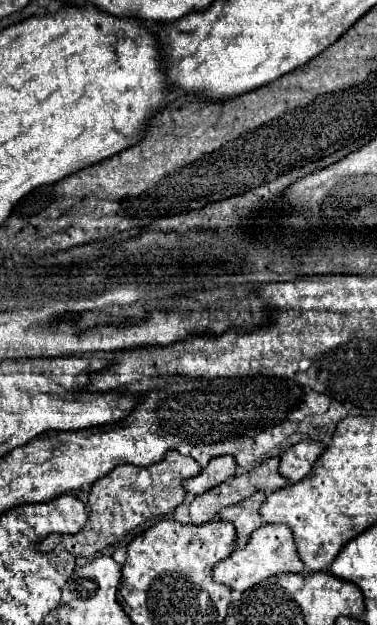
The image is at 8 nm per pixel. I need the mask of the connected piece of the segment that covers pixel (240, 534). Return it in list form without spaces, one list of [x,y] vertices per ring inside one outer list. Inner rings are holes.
[[[255,493],[251,495],[249,499],[237,503],[237,505],[231,505],[231,507],[225,507],[219,517],[225,519],[225,521],[231,521],[237,529],[237,547],[245,547],[251,533],[255,529],[259,529],[263,525],[263,519],[259,515],[259,507],[263,505],[265,501],[265,493]]]

